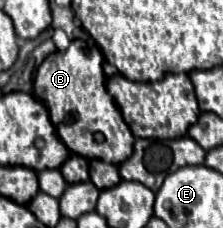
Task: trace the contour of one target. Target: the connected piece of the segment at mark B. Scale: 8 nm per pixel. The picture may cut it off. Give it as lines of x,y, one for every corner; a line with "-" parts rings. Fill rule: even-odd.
73,40
65,52
55,52
45,58
45,62
37,68
33,96
41,100
51,110
51,120
57,128
59,138
67,144
67,148
83,158
97,158
111,164
121,164
131,156
133,150
133,134
127,130
117,106
111,102
111,96
105,88
103,76
103,54
93,42
-
93,132
101,132
105,142
93,142

